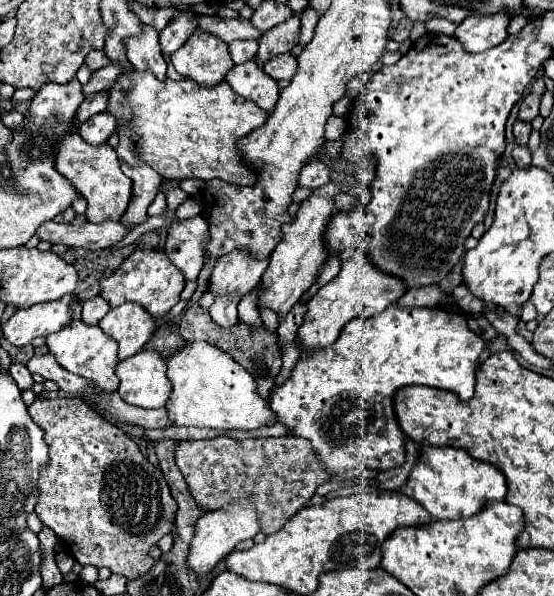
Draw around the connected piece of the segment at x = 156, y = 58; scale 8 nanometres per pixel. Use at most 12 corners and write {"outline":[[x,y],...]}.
{"outline":[[141,24],[141,34],[125,38],[135,70],[151,70],[165,80],[167,62],[159,32]]}

